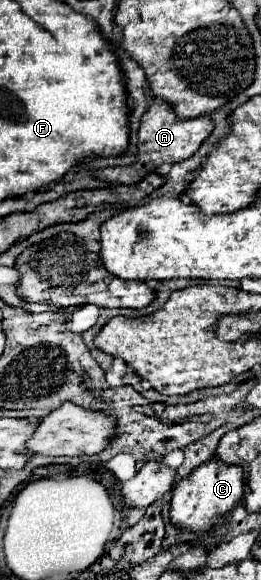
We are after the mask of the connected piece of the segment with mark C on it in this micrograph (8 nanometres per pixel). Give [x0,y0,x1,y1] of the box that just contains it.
[171,459,243,533]

